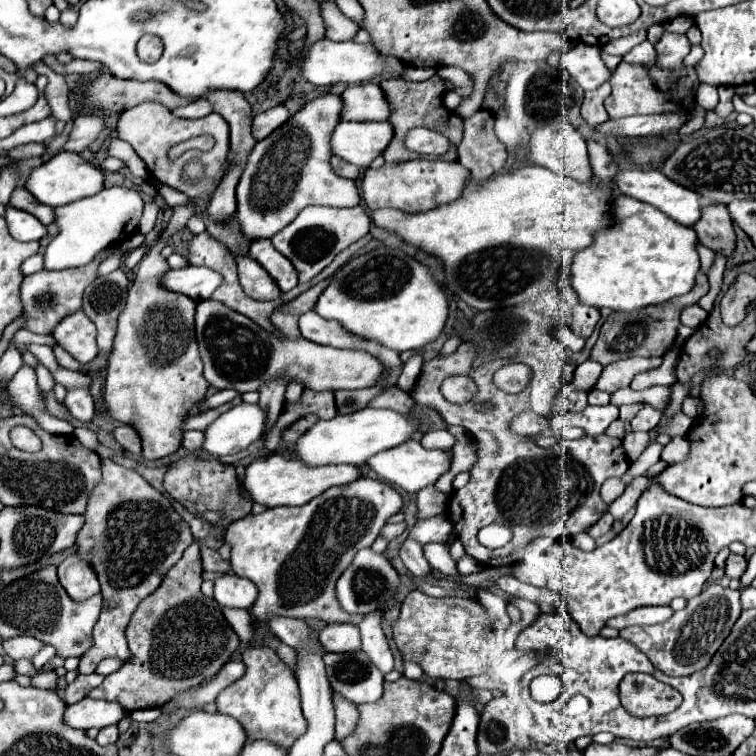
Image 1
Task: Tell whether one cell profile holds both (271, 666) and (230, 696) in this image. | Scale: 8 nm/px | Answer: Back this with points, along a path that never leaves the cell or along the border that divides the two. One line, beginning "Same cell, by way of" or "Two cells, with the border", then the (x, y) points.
Same cell, by way of (263, 676)

